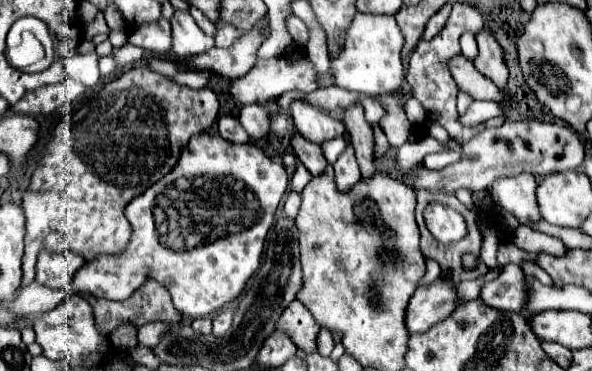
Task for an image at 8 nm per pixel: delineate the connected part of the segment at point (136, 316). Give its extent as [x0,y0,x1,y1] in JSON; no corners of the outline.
[78,281,180,333]

